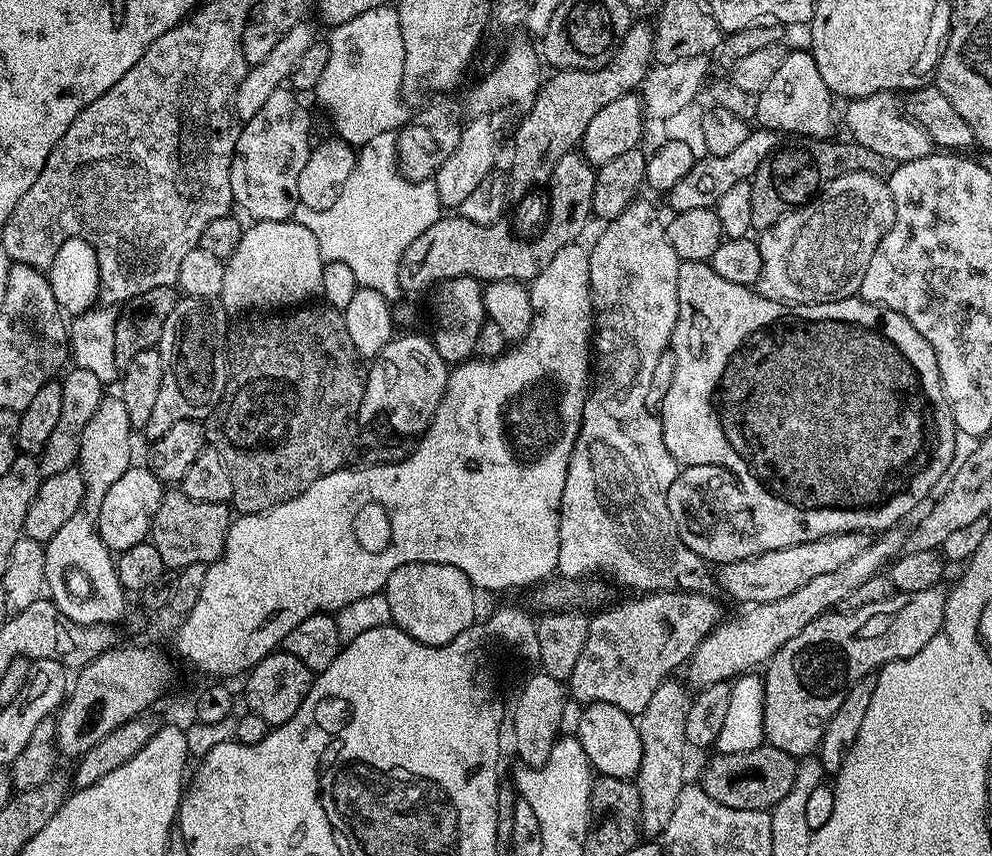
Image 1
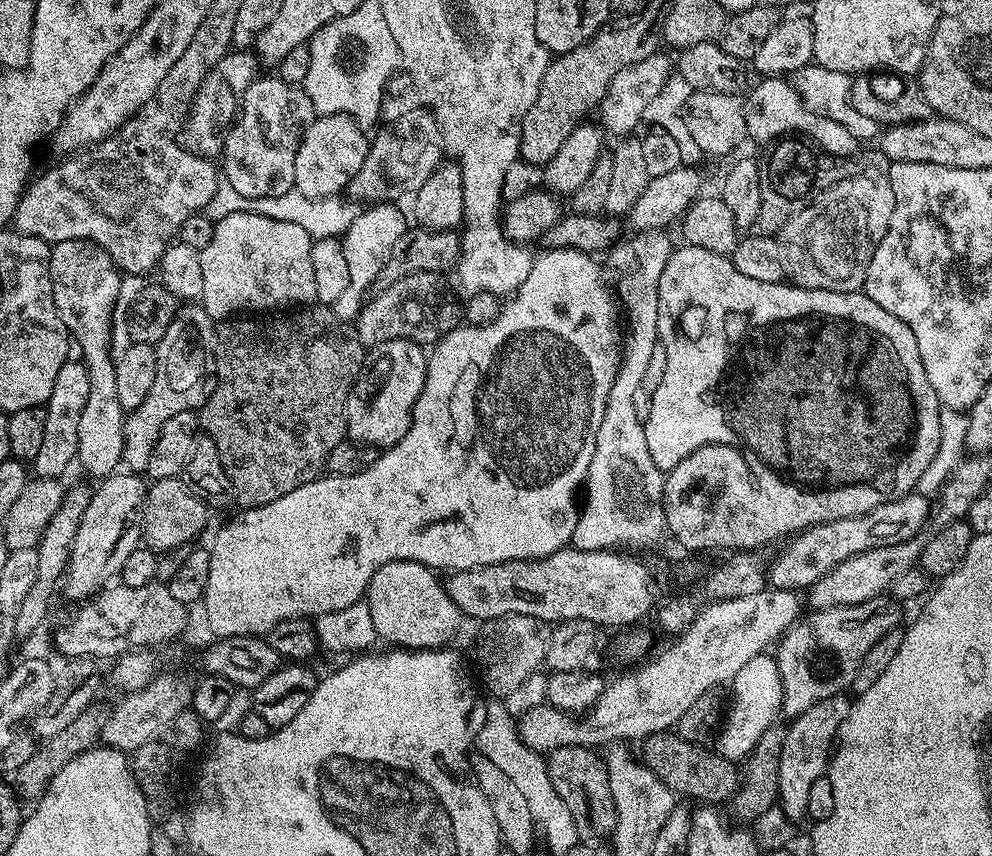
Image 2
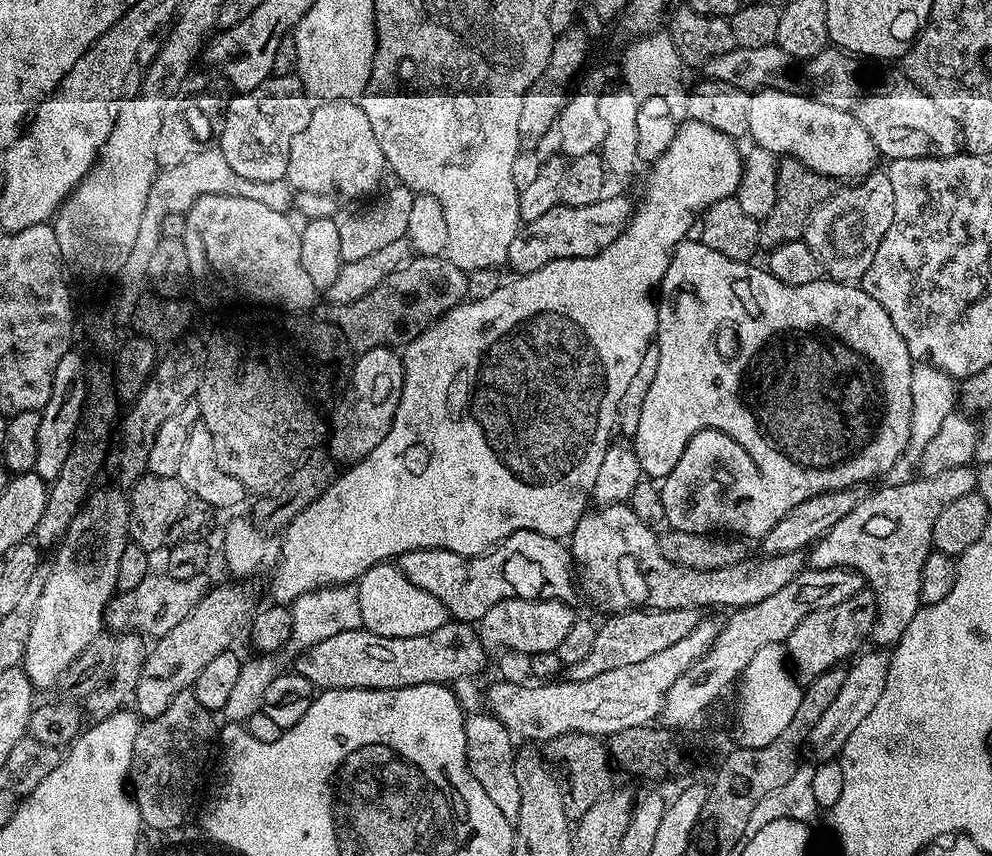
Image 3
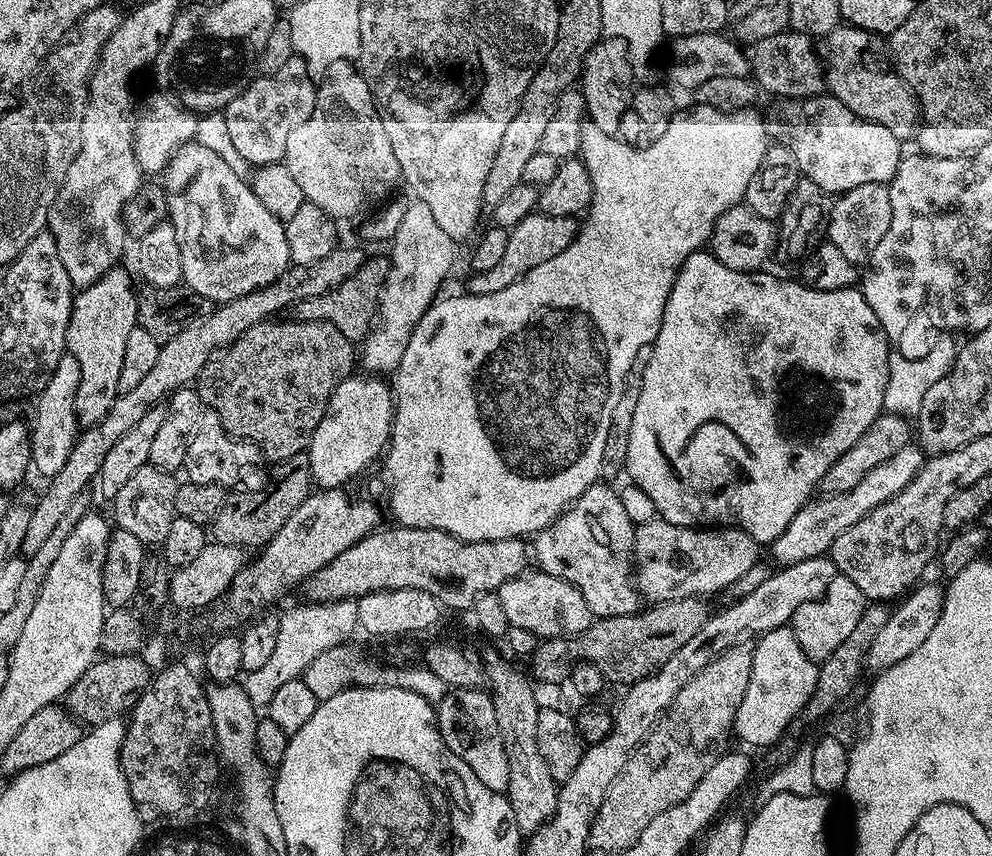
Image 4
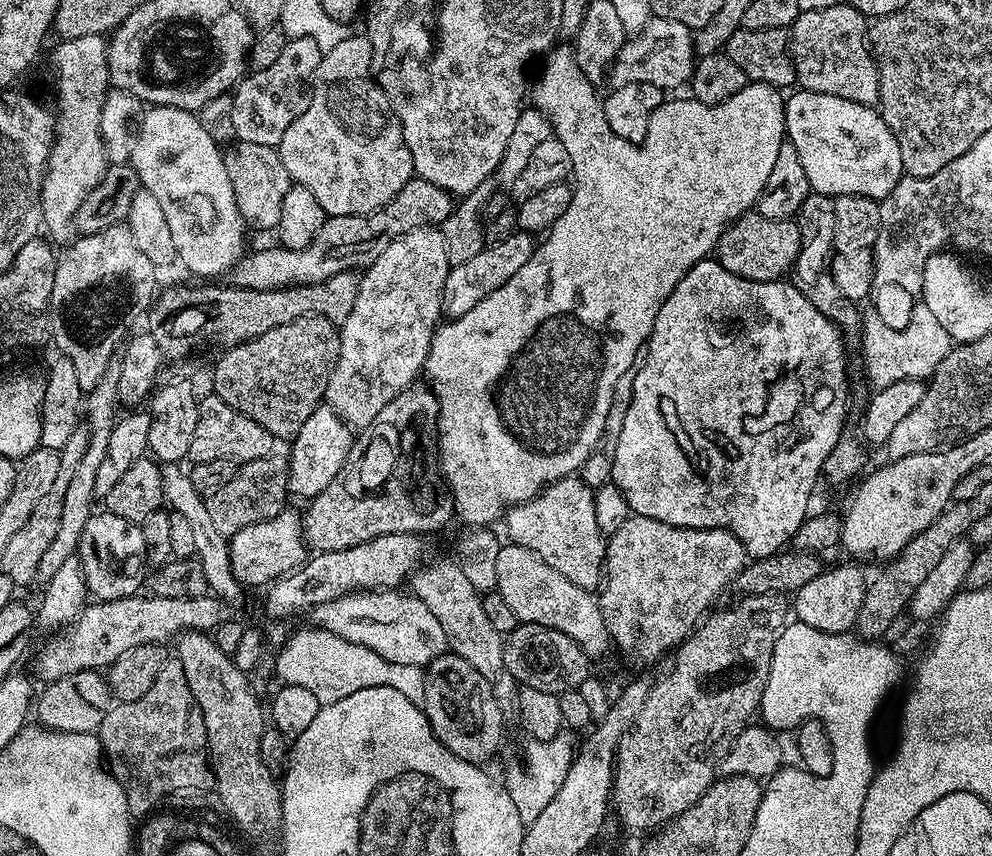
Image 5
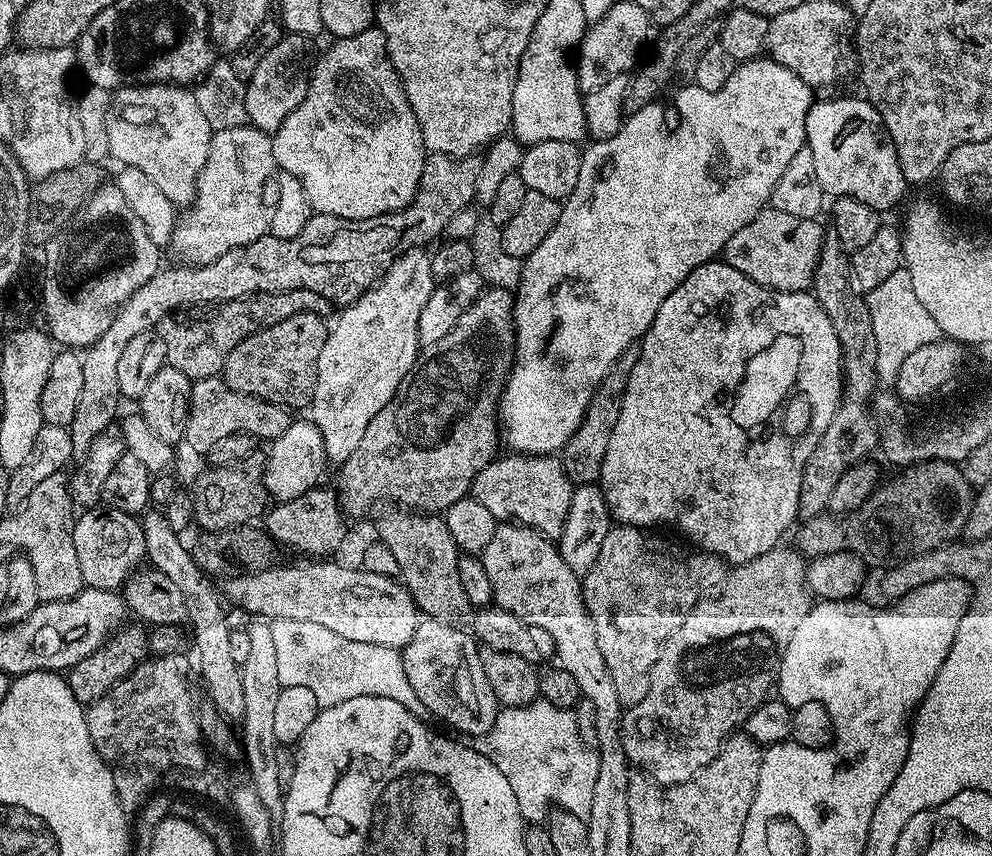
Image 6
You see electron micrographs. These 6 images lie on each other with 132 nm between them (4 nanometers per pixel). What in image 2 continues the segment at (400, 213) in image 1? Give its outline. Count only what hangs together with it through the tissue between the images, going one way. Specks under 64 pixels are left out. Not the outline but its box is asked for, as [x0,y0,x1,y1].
[210,182,358,241]

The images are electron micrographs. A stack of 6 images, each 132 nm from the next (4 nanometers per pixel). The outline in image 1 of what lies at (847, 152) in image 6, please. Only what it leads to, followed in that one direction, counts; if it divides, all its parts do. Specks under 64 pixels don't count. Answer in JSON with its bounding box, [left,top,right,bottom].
[755,51,833,140]

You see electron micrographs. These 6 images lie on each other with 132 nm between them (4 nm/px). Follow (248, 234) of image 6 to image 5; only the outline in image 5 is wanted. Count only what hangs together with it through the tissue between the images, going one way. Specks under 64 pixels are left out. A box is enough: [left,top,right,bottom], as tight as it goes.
[224,142,290,230]

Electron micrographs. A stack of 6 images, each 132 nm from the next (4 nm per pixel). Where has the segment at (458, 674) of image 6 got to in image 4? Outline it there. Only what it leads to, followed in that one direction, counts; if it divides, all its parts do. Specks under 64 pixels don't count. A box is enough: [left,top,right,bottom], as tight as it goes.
[435,688,510,793]

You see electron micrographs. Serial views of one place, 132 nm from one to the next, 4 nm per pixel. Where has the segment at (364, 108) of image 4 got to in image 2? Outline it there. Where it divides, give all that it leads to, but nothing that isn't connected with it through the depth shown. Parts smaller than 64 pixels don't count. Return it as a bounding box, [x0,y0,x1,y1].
[294,116,370,198]

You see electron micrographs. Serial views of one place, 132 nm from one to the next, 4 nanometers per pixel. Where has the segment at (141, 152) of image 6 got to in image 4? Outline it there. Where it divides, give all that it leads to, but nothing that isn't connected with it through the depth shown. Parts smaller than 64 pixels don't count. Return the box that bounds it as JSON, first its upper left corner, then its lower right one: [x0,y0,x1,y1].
[162,142,290,306]

